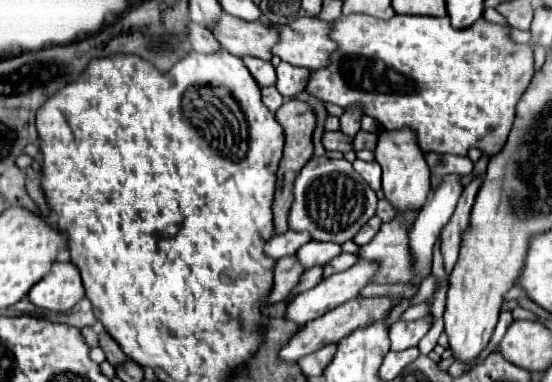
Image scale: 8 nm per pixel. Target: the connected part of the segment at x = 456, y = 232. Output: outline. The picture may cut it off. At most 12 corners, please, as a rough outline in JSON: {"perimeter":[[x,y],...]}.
{"perimeter":[[481,179],[463,189],[455,217],[441,233],[441,257],[447,275],[459,259]]}

